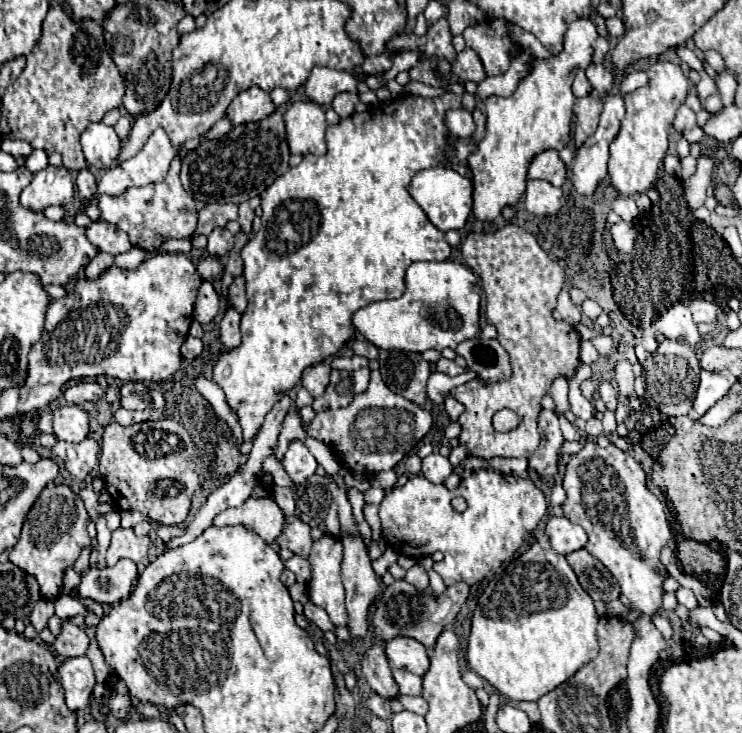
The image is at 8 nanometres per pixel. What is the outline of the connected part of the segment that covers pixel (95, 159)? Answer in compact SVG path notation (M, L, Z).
M96 122L90 124L80 134L80 144L84 150L84 158L92 168L112 168L116 166L116 156L120 152L120 140L114 128Z

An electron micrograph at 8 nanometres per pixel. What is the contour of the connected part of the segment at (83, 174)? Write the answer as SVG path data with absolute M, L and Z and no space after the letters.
M82 168L78 178L76 178L76 188L78 188L78 200L92 200L96 196L96 178L88 168Z

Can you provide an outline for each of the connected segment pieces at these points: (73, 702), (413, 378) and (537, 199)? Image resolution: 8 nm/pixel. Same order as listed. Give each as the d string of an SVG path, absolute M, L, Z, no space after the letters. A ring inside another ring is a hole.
M88 656L68 658L60 668L60 682L66 694L66 706L70 710L84 710L92 702L92 690L94 690L94 670L88 660Z
M380 350L378 354L380 374L388 388L418 406L426 404L426 382L430 376L430 364L420 354L400 350Z
M528 180L528 188L524 194L526 210L534 216L550 216L556 214L564 206L564 194L560 188L554 188L546 180Z

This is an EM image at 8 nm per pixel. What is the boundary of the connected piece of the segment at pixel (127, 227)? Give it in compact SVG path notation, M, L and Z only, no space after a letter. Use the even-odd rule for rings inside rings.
M180 156L172 162L168 176L160 184L150 184L144 188L128 188L120 196L100 194L98 210L100 218L110 224L116 224L130 236L132 246L142 248L146 252L156 252L164 242L174 238L192 238L198 224L198 210L194 200L184 192L180 184Z

